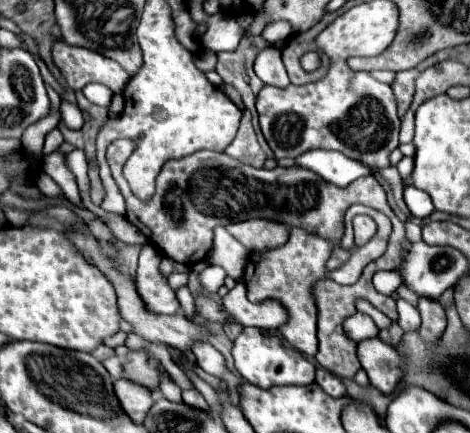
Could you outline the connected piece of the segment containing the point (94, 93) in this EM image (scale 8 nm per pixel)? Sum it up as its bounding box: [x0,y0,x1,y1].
[82,84,114,106]

